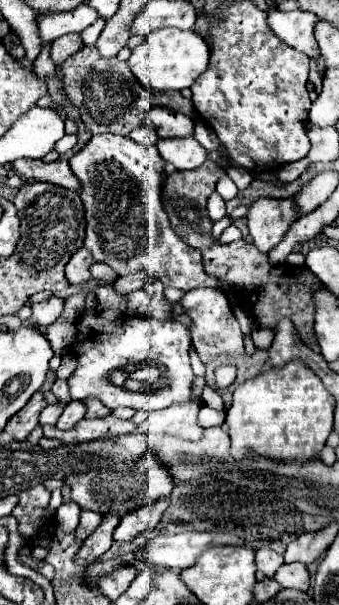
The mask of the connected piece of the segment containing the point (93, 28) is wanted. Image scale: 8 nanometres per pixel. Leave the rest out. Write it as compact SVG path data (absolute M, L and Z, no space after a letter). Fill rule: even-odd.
M99 18L95 24L87 26L87 28L81 32L81 38L83 38L85 46L95 46L95 44L97 44L97 38L99 38L99 34L101 34L103 26L105 26L105 20L103 20L103 18Z

